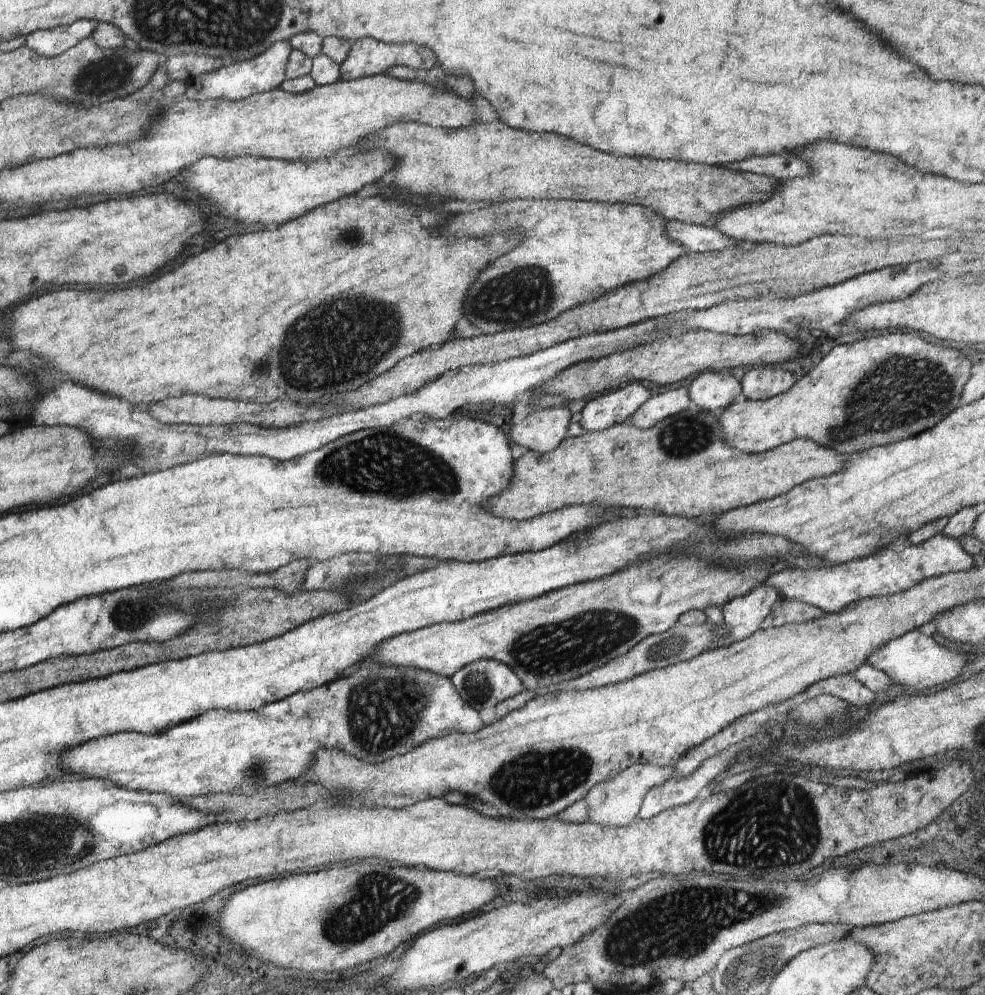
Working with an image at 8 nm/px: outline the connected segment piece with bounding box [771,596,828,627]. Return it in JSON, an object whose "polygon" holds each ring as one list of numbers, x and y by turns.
{"polygon":[[782,596,774,602,771,613,774,615,775,627,791,623,806,623,828,615,821,609,800,603,794,599,784,599]]}

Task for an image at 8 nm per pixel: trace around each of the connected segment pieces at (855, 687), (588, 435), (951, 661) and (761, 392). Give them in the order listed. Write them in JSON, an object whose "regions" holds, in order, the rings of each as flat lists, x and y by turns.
{"regions":[[[848,674,848,676,838,676,838,678,816,682,814,686,810,686,808,690,804,690,804,693,800,694,800,703,809,702,824,694,830,694,846,703,858,700,858,706,874,700,874,694,855,677]],[[694,409,670,416,650,429,638,429,625,422,604,431,587,431,583,436,566,438,550,453,526,452,524,456,513,460,513,474,509,486,484,501,483,510,488,512,488,515,500,519,524,521,566,506,598,504,608,508,654,510,664,512,668,516,698,520,774,499,805,481,828,477,839,472,843,468,842,464,845,464,845,460,836,452,807,439,792,440,762,453,737,452,724,443,720,426,714,418,699,409]],[[918,629,878,648,867,659,867,663,884,672,892,682,904,684,906,688,914,688,914,690,926,690,930,686,950,682,952,678,956,678,964,670,962,656,958,656,956,652,950,652,949,649,937,644,932,637,921,634]],[[759,365,746,372,741,381,742,391,747,399,764,401,787,392,795,384,792,373,782,366]]]}

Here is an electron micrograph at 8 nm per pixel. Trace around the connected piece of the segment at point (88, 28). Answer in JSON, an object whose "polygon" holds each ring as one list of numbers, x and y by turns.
{"polygon":[[78,20,70,26,60,26,56,30,38,30,26,36,27,46,41,56,56,57,90,37,99,24,100,22,90,20]]}

